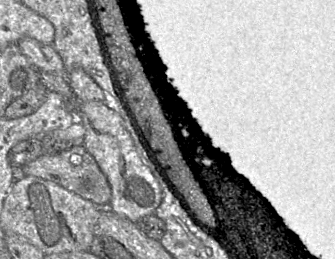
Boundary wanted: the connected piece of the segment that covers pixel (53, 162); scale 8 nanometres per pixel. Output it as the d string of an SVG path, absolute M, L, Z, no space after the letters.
M72 144L68 150L56 155L41 155L36 160L22 168L16 168L16 170L21 170L24 175L54 182L99 207L108 207L109 205L111 199L109 182L94 157L82 144Z

